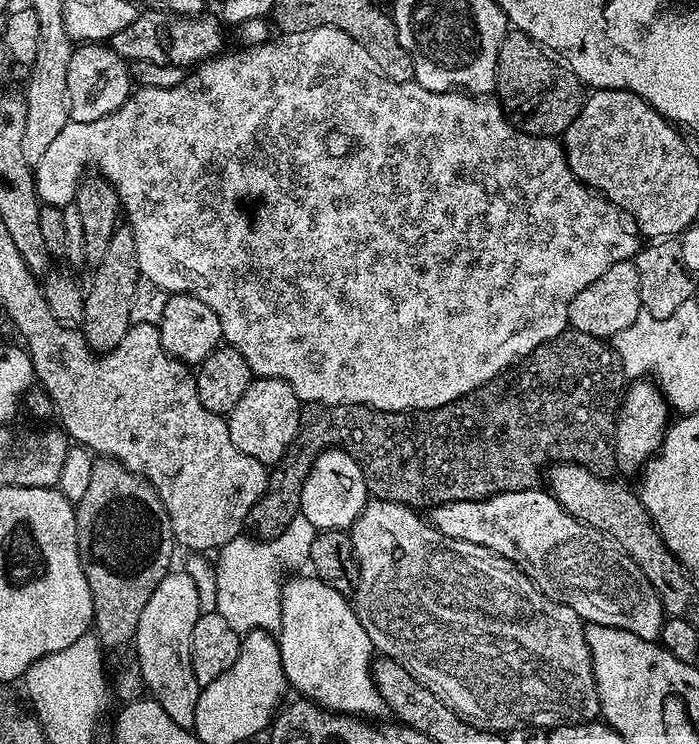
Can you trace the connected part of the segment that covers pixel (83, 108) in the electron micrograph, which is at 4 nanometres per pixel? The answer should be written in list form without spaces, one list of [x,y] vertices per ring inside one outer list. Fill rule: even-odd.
[[[81,43],[73,51],[70,66],[66,70],[70,119],[74,122],[94,122],[98,118],[106,118],[106,114],[114,114],[114,110],[121,108],[134,88],[129,67],[129,61],[122,59],[107,43]]]

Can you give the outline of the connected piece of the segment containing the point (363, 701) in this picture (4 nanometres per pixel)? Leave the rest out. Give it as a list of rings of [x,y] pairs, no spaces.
[[[296,574],[283,585],[281,590],[281,624],[278,629],[278,643],[282,654],[282,666],[289,685],[297,688],[303,699],[338,712],[357,718],[376,718],[385,715],[384,699],[372,681],[372,661],[374,649],[362,622],[356,616],[355,607],[349,597],[338,590],[326,586],[326,582],[311,574]]]

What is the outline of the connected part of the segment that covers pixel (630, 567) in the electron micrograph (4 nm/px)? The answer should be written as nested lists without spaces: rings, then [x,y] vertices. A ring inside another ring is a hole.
[[[537,486],[517,492],[503,492],[484,500],[437,504],[431,509],[430,520],[439,532],[450,538],[486,546],[491,552],[514,562],[531,580],[536,581],[545,596],[558,604],[570,606],[570,610],[577,612],[580,619],[588,624],[630,630],[630,634],[638,634],[638,638],[659,641],[666,613],[646,574],[622,551],[619,542],[574,518],[552,497],[551,491]]]

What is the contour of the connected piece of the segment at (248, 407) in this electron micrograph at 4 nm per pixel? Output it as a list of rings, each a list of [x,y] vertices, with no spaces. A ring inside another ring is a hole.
[[[261,376],[238,398],[238,406],[227,413],[230,442],[250,458],[258,458],[266,466],[275,466],[288,452],[300,429],[302,402],[285,380]]]

